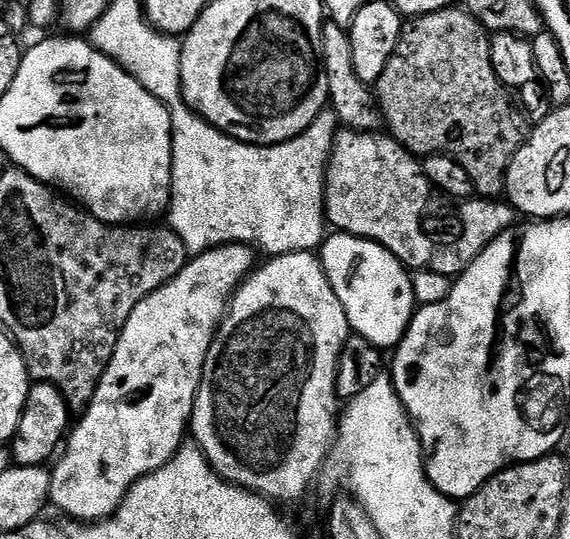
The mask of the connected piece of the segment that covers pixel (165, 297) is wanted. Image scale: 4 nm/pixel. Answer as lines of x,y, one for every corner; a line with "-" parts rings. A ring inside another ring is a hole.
241,242
197,254
184,265
178,276
143,298
138,308
130,312
114,348
114,356
98,384
96,395
83,411
84,419
77,426
75,423
71,427
66,445
51,467
50,502
53,507
56,505
62,513
69,514
67,517
72,520
102,522
120,507
128,490
138,479
162,468
176,455
190,430
192,409
196,395
200,392
210,344
216,339
220,322
228,313
236,290
256,269
256,257
257,251

